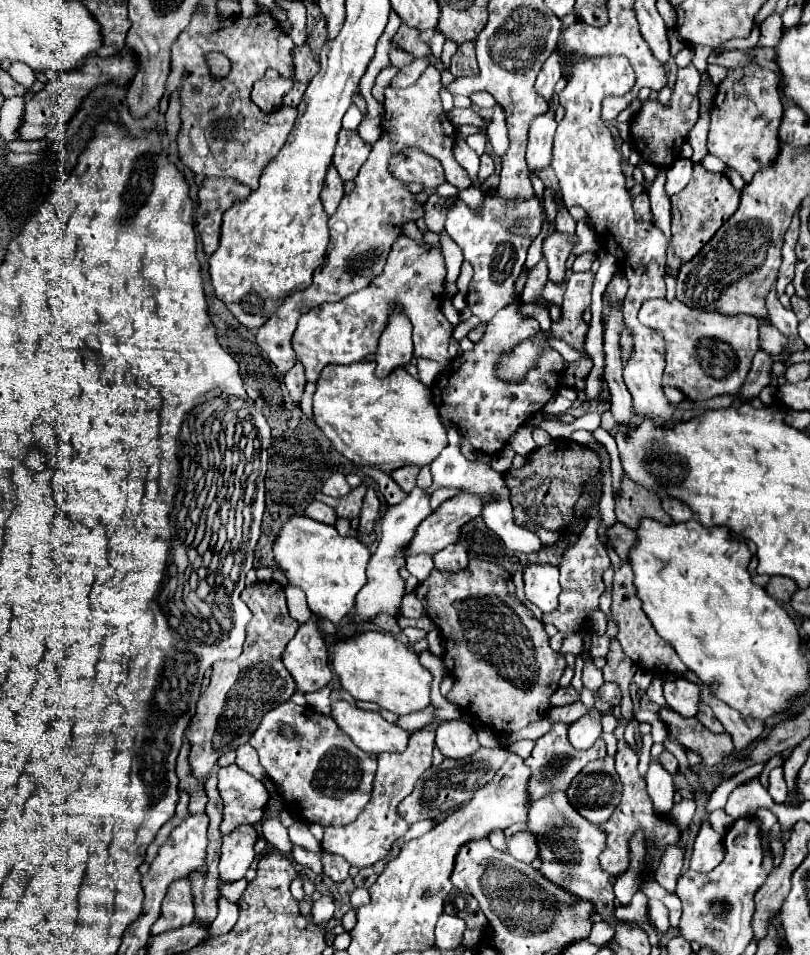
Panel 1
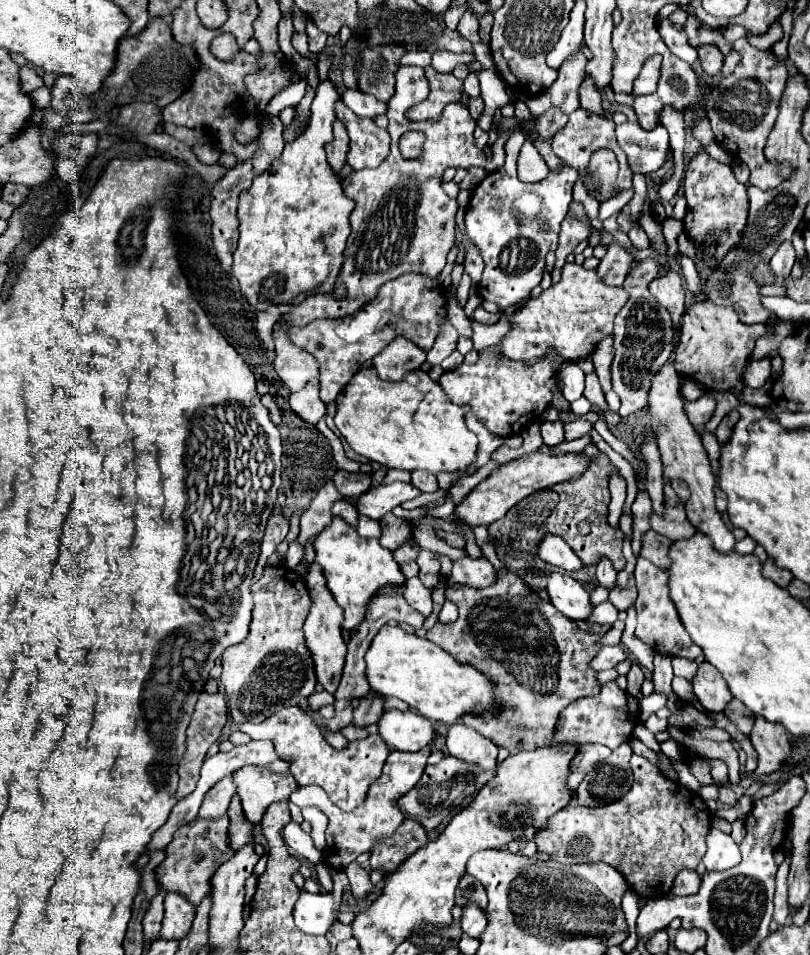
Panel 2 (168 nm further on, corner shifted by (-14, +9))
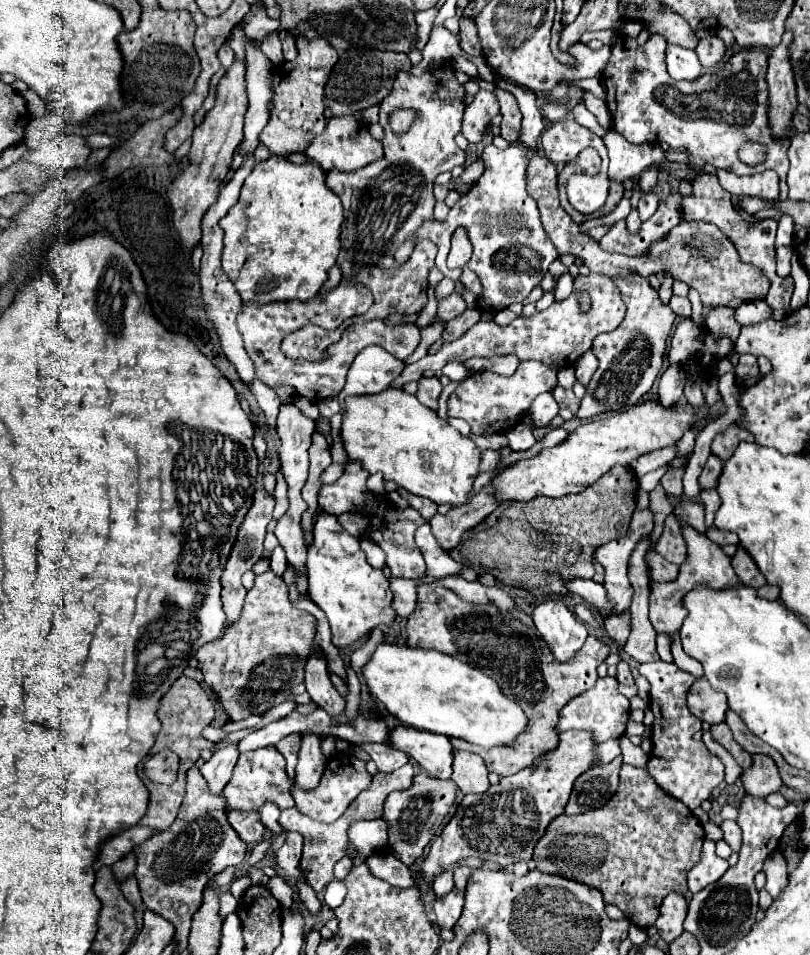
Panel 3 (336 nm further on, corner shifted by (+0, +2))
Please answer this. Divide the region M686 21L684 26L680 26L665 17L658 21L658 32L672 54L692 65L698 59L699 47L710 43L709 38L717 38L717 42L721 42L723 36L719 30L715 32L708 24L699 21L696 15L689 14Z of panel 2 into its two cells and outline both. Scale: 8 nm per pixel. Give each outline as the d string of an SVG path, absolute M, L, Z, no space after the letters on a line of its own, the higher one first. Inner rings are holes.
M689 14L686 21L684 30L688 37L689 45L693 46L693 48L699 49L703 44L710 43L709 38L717 38L717 42L723 40L723 36L721 36L719 30L717 32L711 30L711 27L699 21L696 15Z
M665 17L658 21L658 32L672 54L688 62L688 65L694 64L698 59L698 49L689 45L684 26L673 24L668 17Z

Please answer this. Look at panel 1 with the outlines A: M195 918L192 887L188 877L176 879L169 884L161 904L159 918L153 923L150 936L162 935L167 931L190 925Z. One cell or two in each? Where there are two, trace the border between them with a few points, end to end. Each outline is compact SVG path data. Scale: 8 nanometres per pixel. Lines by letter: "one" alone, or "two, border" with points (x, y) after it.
A: one

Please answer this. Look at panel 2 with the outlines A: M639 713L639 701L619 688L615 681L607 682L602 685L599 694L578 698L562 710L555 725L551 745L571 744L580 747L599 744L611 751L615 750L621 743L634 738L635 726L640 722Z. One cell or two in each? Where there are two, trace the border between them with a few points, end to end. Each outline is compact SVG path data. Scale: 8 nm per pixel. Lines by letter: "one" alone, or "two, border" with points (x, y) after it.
A: one

